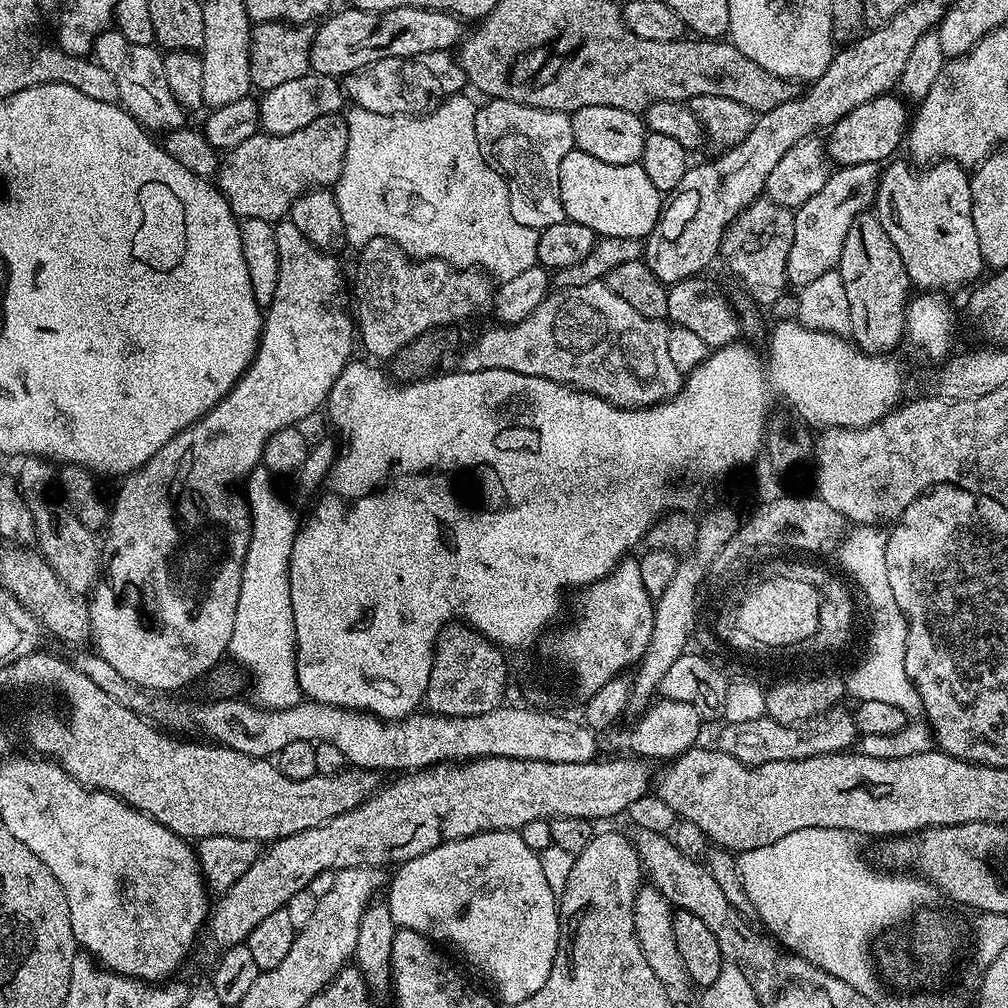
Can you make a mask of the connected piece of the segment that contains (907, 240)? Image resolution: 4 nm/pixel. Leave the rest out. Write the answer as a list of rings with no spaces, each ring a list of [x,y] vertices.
[[[937,160],[936,163],[921,168],[911,163],[891,164],[880,174],[874,215],[882,222],[882,230],[890,234],[894,250],[898,250],[902,257],[902,266],[906,266],[909,285],[916,287],[917,284],[920,287],[917,289],[928,294],[944,294],[947,293],[947,288],[960,288],[963,284],[971,285],[979,281],[980,271],[985,271],[986,265],[982,250],[978,250],[978,234],[974,230],[972,181],[969,173],[952,160]]]

